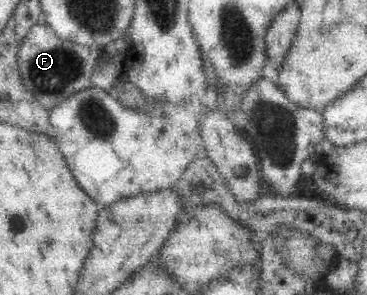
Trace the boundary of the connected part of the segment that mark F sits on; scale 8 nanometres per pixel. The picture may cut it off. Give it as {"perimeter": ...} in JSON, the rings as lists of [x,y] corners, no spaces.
{"perimeter":[[[41,21],[34,24],[21,40],[17,61],[24,86],[32,91],[39,108],[47,112],[74,92],[93,86],[98,53],[87,46],[60,38],[50,25]]]}

